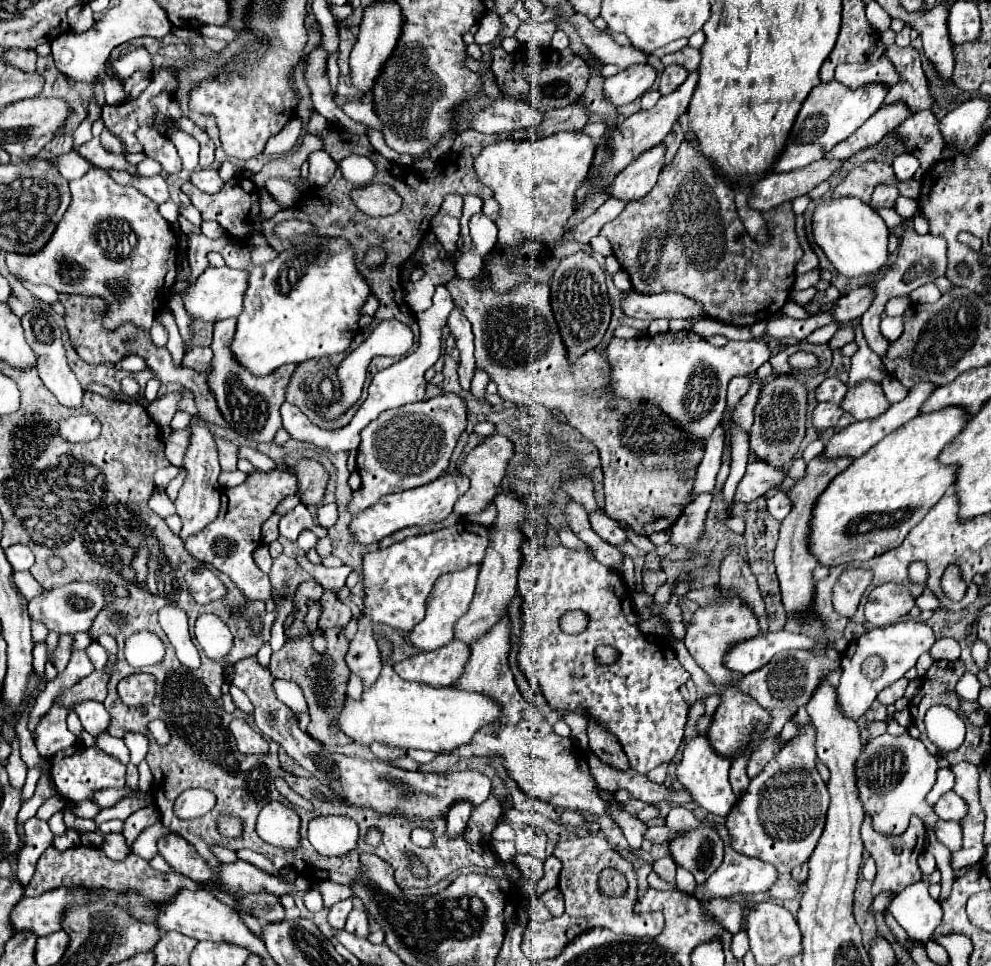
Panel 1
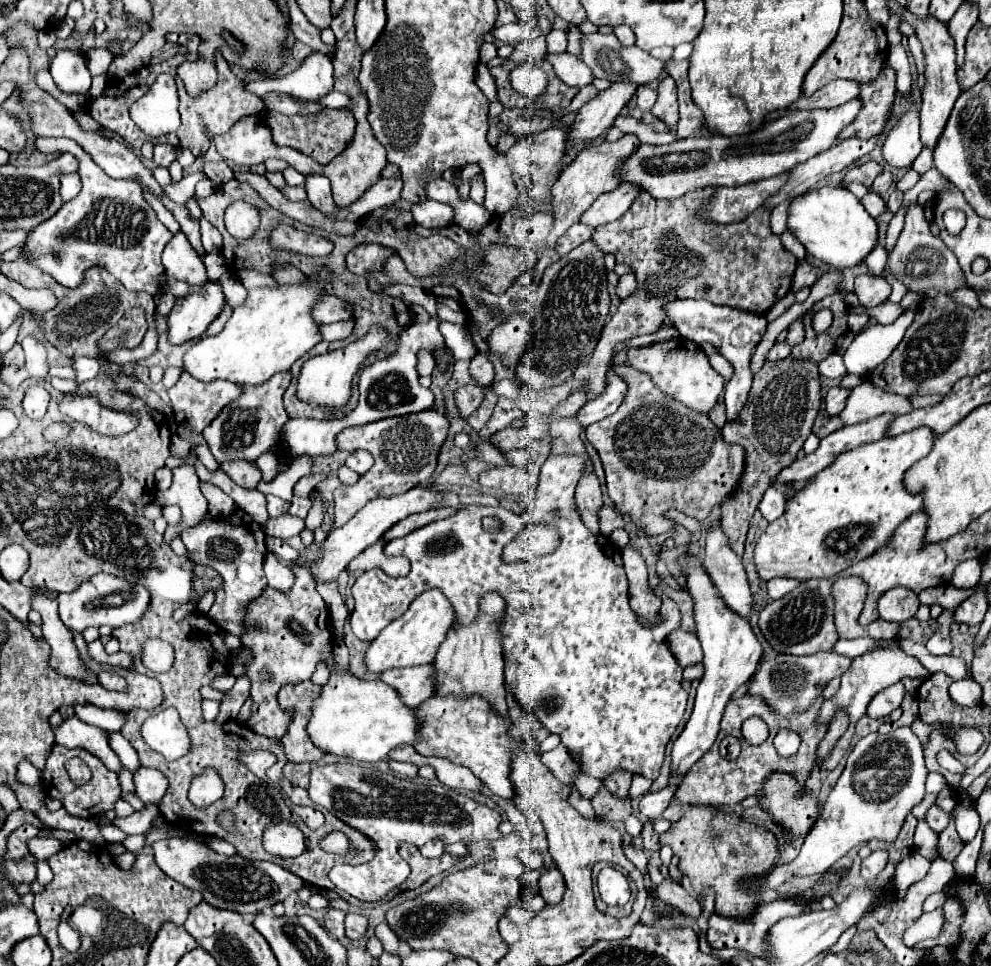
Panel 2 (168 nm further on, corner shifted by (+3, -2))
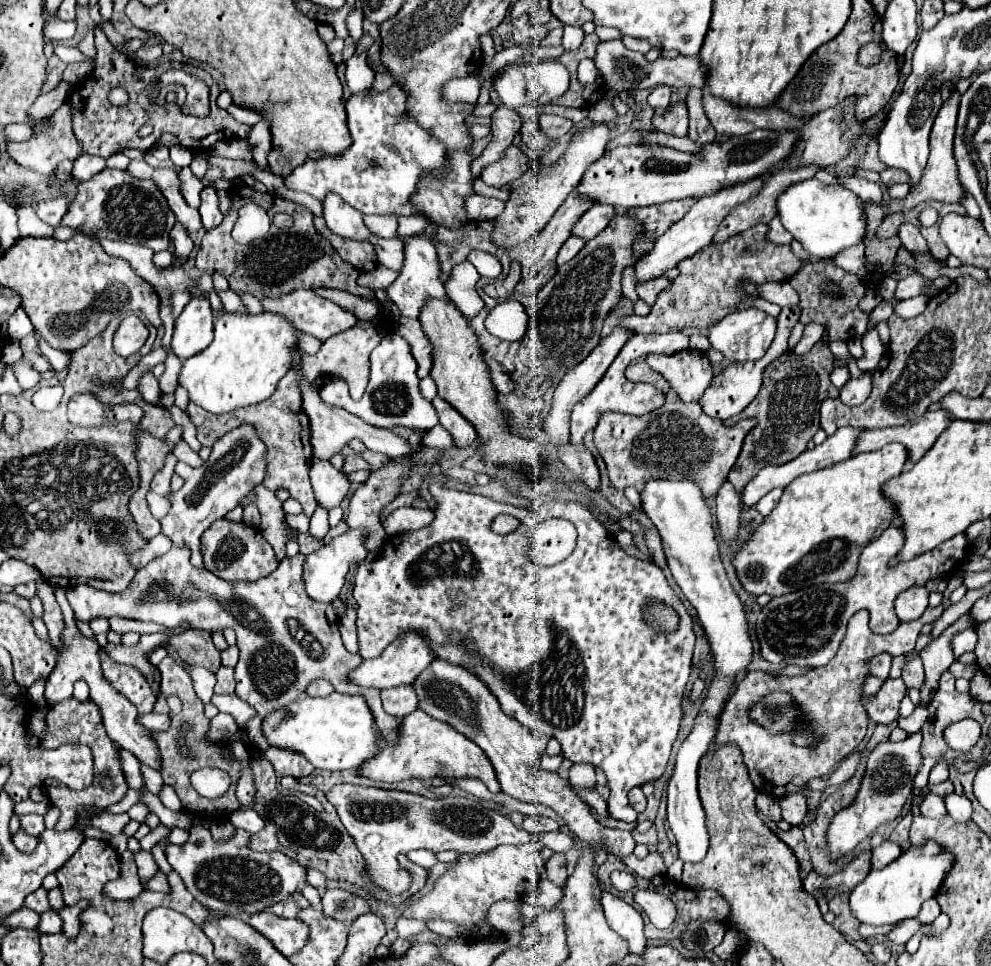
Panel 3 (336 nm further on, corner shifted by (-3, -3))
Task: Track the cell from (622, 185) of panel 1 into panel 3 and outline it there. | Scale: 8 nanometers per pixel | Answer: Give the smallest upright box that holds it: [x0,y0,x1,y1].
[573,204,617,240]

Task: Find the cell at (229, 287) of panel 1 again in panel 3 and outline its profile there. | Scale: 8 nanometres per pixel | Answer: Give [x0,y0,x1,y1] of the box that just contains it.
[171,296,213,358]

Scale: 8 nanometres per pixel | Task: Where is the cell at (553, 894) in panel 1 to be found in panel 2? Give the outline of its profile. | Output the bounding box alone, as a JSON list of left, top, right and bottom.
[539,867,565,903]

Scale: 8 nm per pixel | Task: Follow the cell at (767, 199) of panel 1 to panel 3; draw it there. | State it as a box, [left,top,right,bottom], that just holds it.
[635,178,763,282]

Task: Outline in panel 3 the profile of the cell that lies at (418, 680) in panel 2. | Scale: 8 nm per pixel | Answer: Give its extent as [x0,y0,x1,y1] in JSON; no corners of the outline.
[381,684,419,718]

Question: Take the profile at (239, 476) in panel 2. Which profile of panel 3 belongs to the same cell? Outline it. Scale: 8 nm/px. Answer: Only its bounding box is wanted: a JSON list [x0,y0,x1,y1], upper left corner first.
[253,484,287,560]

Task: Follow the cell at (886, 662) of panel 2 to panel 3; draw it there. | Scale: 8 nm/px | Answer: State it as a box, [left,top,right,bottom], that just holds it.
[949,662,975,678]

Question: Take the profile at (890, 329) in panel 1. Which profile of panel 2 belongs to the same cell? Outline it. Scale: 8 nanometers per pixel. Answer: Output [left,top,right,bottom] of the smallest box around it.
[843,309,915,375]

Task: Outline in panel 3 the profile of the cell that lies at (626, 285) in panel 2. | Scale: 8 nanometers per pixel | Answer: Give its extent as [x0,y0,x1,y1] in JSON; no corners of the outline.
[637,278,671,304]

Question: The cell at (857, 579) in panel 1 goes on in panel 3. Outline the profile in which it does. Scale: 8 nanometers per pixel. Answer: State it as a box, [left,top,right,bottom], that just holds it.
[715,608,943,798]

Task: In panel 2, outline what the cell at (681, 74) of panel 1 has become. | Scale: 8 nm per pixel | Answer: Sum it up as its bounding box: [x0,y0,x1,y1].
[651,77,679,131]

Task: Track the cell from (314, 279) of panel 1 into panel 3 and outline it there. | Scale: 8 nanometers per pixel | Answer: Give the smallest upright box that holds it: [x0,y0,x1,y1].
[179,312,297,414]

